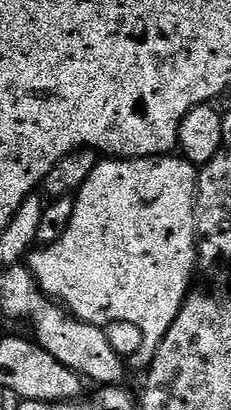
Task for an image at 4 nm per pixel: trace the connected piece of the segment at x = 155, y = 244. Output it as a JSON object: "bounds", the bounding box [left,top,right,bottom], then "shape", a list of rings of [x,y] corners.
{"bounds":[28,156,198,352],"shape":[[[158,156],[153,158],[132,158],[129,160],[102,160],[97,163],[94,171],[84,180],[84,184],[76,191],[72,220],[60,236],[45,248],[38,248],[29,255],[28,269],[34,275],[38,289],[47,298],[57,300],[69,313],[80,322],[88,322],[91,326],[105,328],[112,322],[127,322],[136,324],[142,333],[142,344],[147,351],[153,352],[164,340],[168,328],[172,328],[172,320],[180,312],[182,302],[191,293],[190,277],[194,274],[194,258],[196,262],[196,195],[198,192],[198,170],[193,162],[186,161],[181,156]]]}

